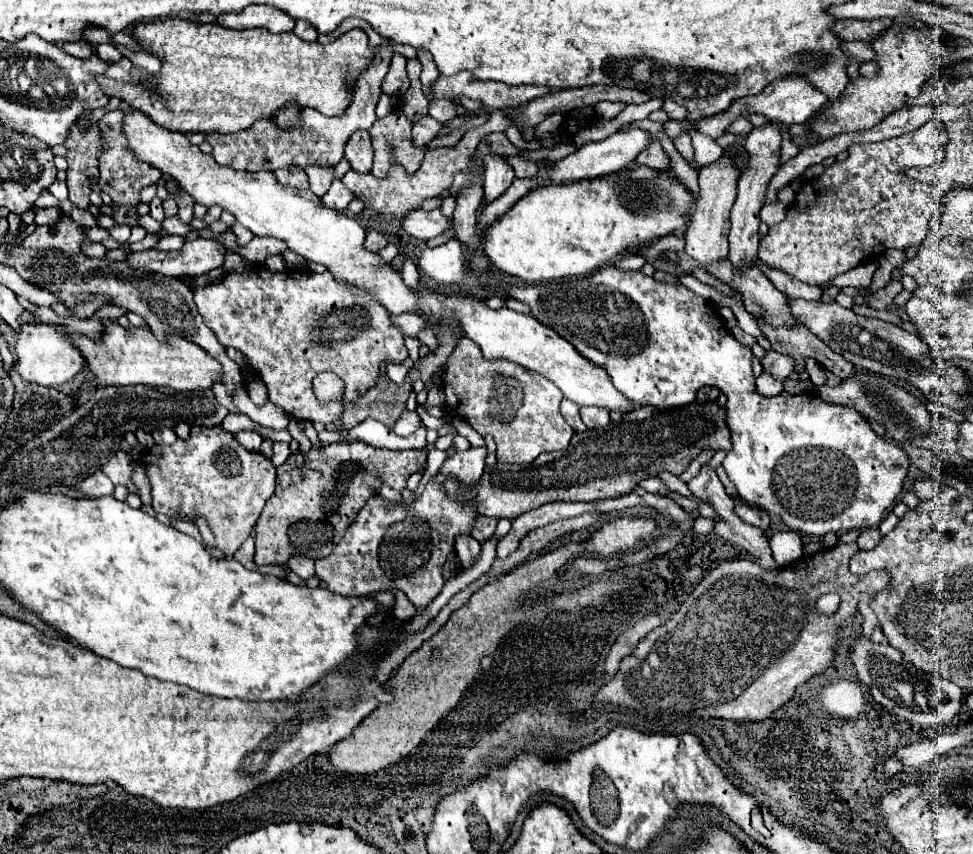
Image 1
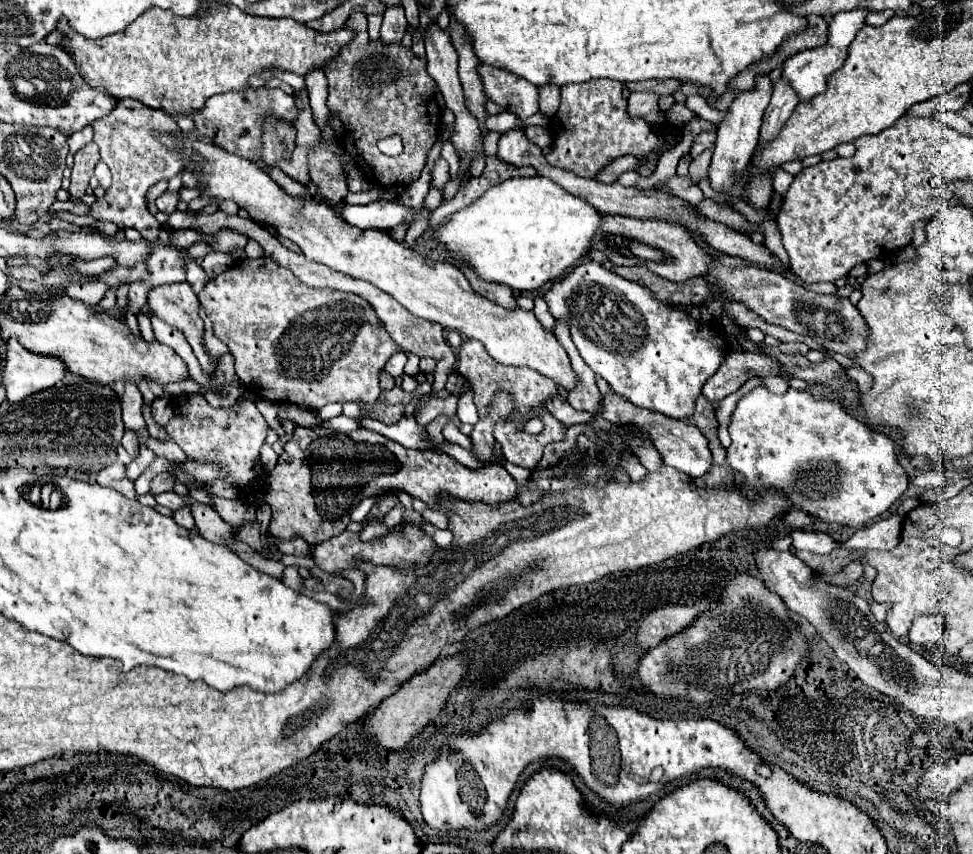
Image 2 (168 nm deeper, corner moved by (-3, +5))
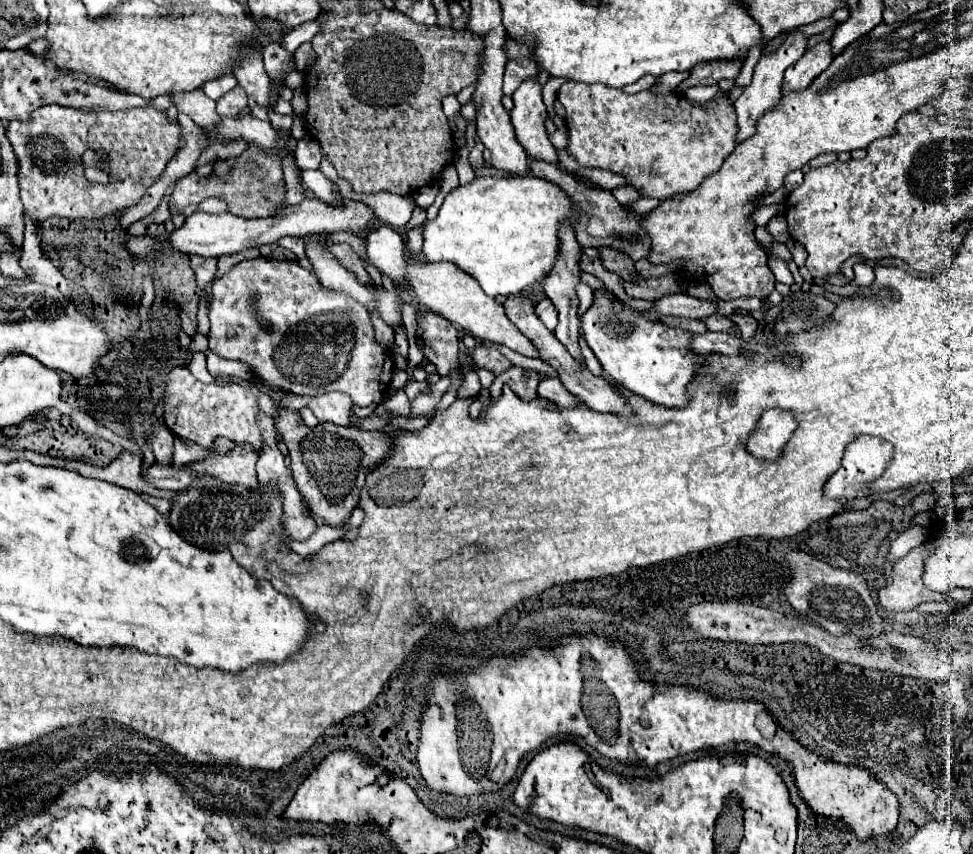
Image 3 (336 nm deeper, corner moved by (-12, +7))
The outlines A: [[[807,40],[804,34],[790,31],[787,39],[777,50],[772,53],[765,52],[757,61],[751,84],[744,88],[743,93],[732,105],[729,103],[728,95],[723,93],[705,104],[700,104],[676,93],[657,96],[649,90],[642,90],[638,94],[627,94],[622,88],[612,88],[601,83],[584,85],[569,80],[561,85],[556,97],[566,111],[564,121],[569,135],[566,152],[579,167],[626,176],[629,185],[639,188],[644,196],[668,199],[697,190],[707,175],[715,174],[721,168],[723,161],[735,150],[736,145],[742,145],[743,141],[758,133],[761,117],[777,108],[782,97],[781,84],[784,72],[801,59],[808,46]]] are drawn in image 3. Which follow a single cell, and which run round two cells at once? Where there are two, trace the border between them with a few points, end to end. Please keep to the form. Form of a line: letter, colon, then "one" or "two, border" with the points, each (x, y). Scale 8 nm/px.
A: two, border (732, 105), (735, 112), (734, 142), (736, 144)

